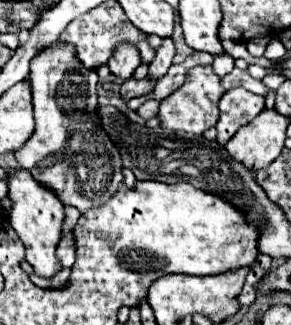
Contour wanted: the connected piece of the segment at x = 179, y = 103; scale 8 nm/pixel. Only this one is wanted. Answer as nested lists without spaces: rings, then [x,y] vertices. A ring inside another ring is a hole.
[[[195,66],[187,78],[187,82],[173,92],[169,98],[165,98],[161,102],[161,110],[159,110],[159,120],[161,126],[167,130],[175,130],[175,132],[191,132],[201,136],[205,130],[213,128],[217,124],[219,118],[219,98],[225,94],[225,88],[221,86],[219,76],[213,72],[211,66]]]

